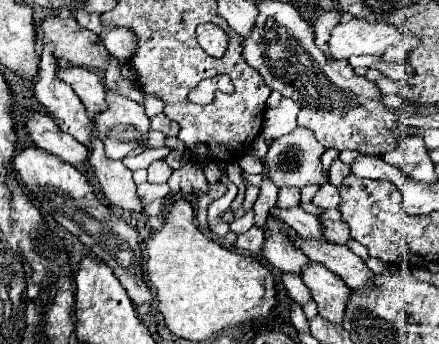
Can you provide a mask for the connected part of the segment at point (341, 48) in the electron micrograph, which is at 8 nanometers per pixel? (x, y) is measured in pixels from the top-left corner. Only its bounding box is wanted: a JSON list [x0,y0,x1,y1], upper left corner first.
[327,18,421,60]

